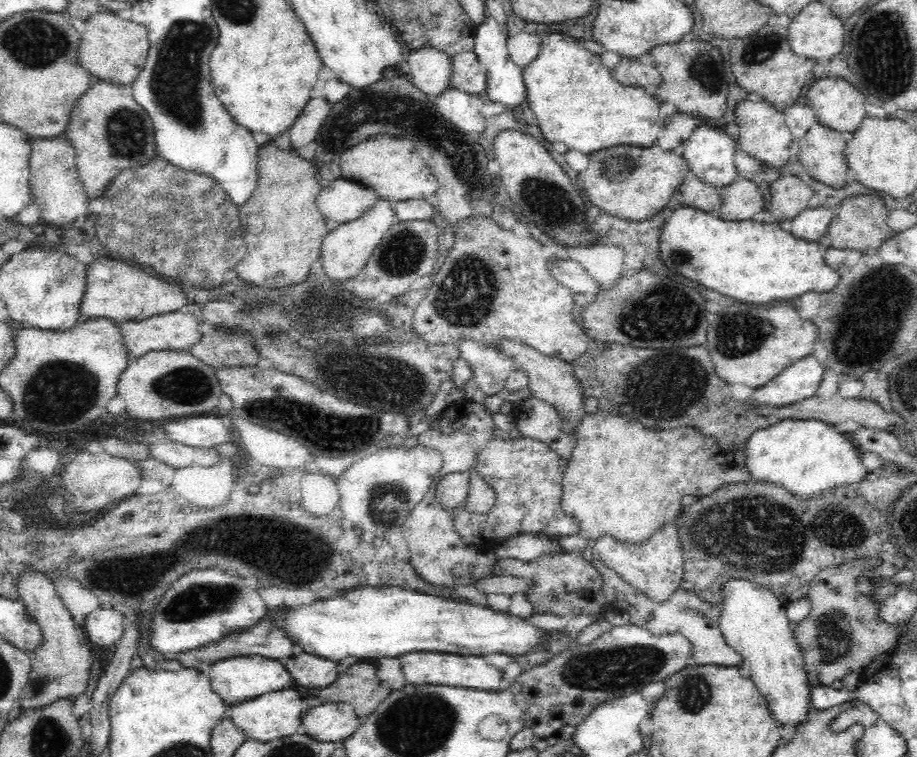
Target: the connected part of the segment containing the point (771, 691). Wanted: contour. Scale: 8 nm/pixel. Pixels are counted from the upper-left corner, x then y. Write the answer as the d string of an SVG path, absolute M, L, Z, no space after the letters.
M728 577L722 584L718 626L730 648L750 662L751 679L768 700L773 717L779 724L791 724L795 728L806 720L806 712L811 708L811 687L807 680L804 655L794 640L785 605L762 586Z

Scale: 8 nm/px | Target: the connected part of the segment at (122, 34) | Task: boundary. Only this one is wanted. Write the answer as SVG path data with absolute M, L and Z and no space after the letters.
M96 12L85 21L85 29L80 34L79 61L94 78L94 81L109 81L110 84L131 85L149 54L148 31L145 26L136 24L132 20L122 20L113 12Z

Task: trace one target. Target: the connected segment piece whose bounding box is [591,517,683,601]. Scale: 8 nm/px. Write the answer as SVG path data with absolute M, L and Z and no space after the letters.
M676 517L666 525L659 526L642 544L614 540L614 537L603 534L591 543L593 558L602 561L604 566L652 600L667 600L681 586L683 575L681 541L678 540L678 526L675 520Z

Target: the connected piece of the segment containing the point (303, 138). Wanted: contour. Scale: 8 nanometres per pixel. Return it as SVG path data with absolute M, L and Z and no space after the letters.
M324 97L310 98L294 124L288 129L291 148L304 148L310 142L315 142L319 128L328 116L331 108Z

